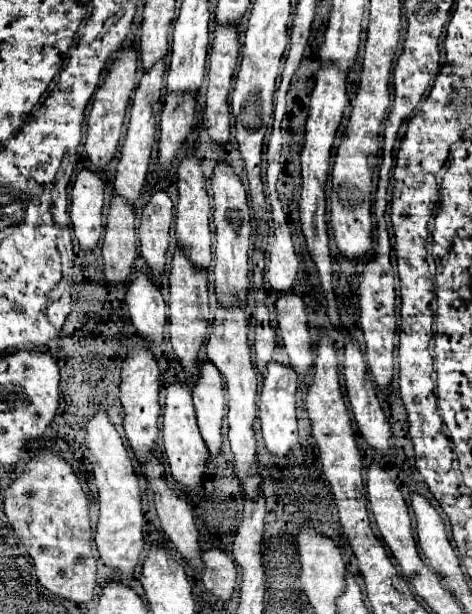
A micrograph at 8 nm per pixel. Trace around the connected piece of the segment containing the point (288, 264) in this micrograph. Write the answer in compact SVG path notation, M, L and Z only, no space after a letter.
M287 225L275 229L275 241L267 253L267 281L277 293L285 293L293 287L299 261L293 249L291 233Z

